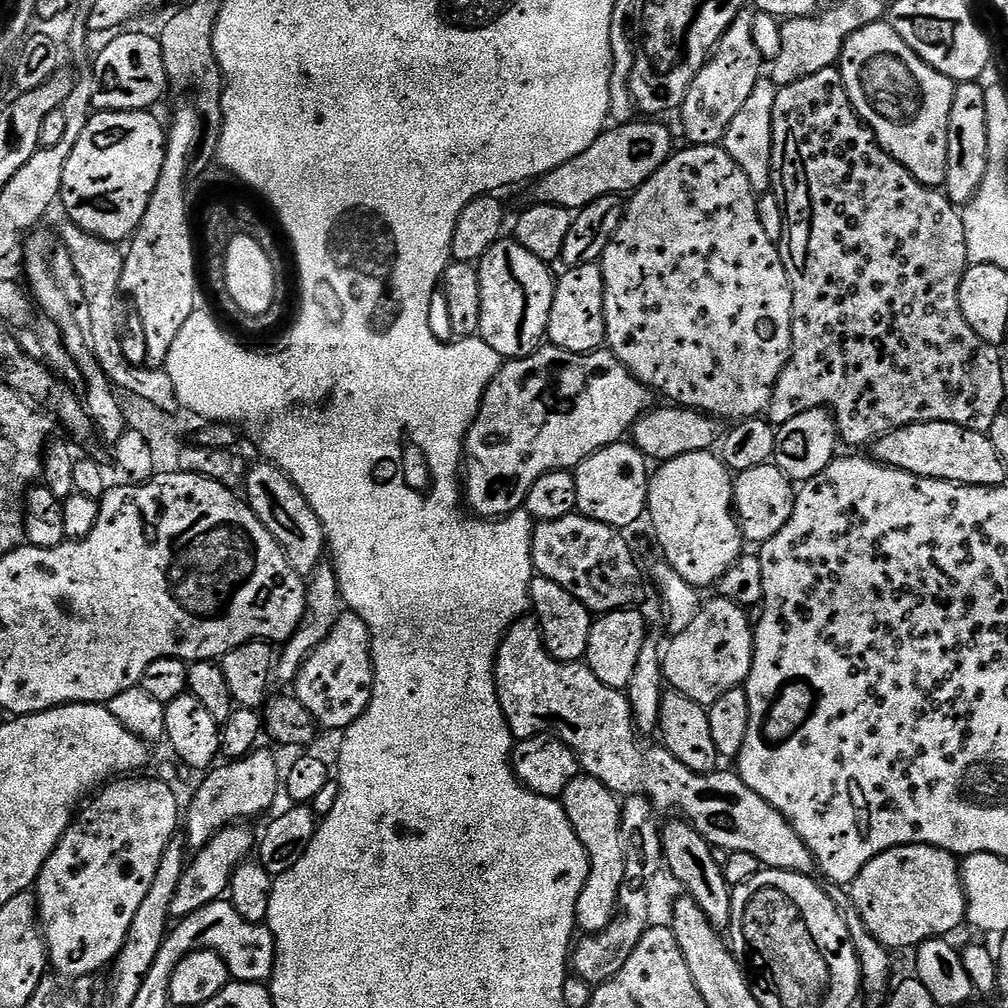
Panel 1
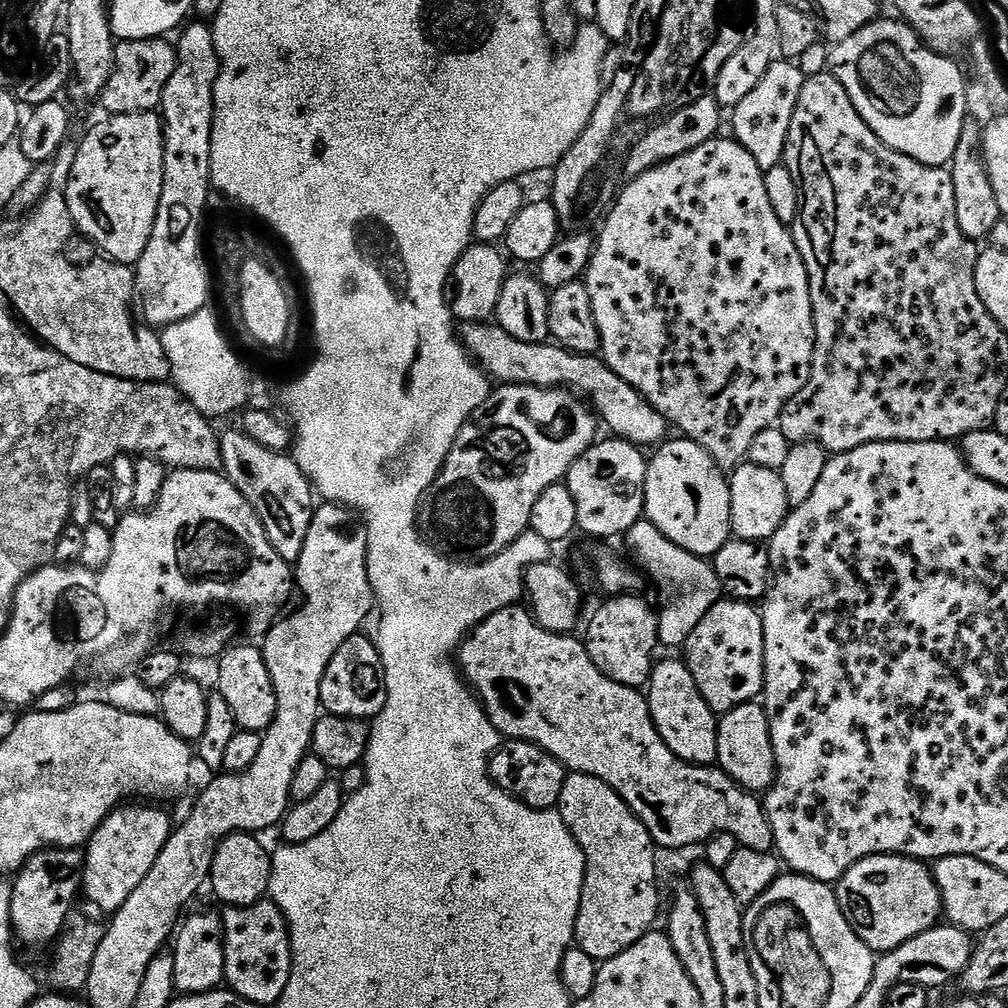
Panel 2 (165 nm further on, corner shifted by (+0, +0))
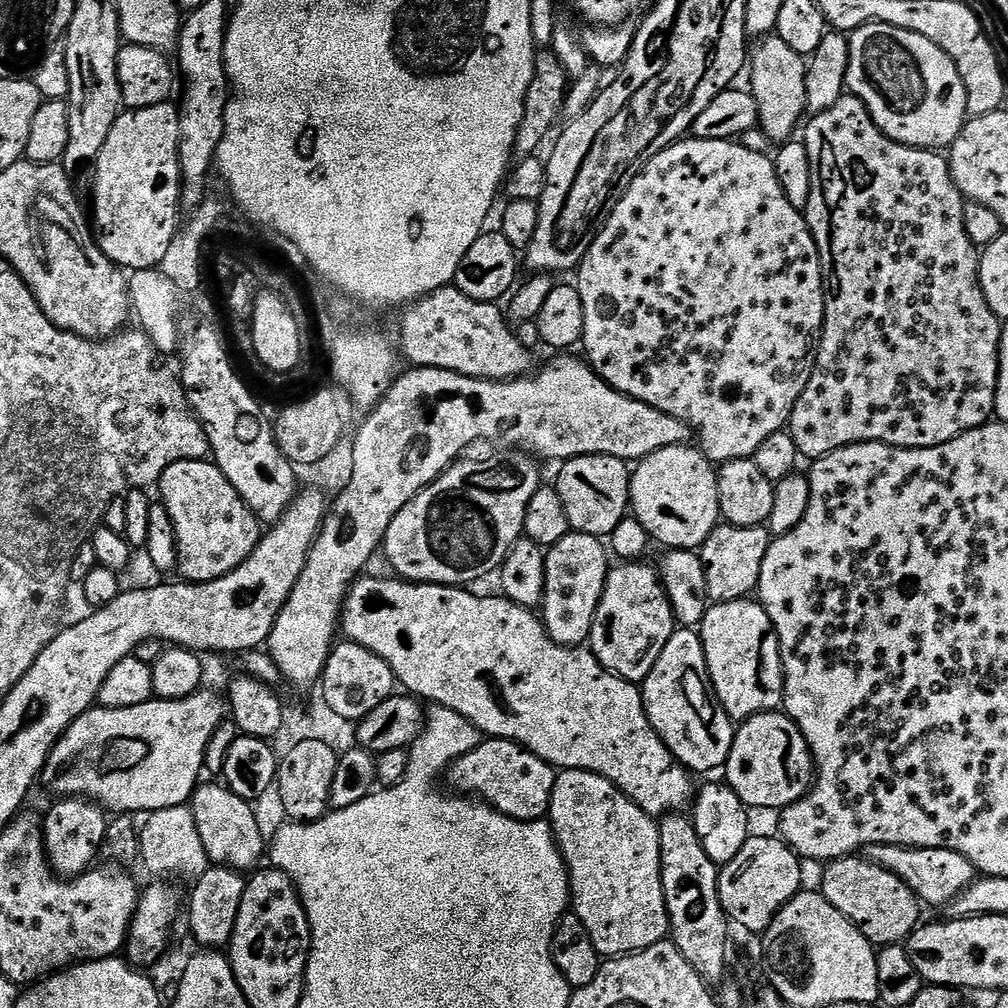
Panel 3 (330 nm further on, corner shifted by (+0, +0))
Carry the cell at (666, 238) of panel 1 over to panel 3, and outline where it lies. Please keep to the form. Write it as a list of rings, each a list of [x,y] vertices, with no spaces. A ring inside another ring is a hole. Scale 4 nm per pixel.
[[[695,138],[677,140],[675,144],[671,144],[669,148],[662,150],[654,158],[650,158],[650,162],[636,175],[634,182],[630,182],[630,186],[624,191],[612,213],[608,215],[604,227],[594,238],[590,250],[584,255],[584,260],[575,273],[574,283],[582,294],[582,314],[584,315],[582,349],[584,348],[585,353],[583,352],[583,355],[586,357],[587,363],[591,364],[596,374],[614,390],[618,390],[635,400],[646,402],[650,406],[678,418],[683,424],[687,424],[692,429],[695,439],[697,441],[700,439],[698,441],[700,451],[712,461],[713,465],[719,466],[728,464],[731,460],[746,460],[755,457],[758,446],[762,446],[762,442],[766,442],[766,438],[770,438],[770,434],[785,431],[786,425],[792,419],[794,406],[798,402],[798,398],[802,398],[802,390],[806,390],[812,372],[816,369],[816,353],[820,347],[820,335],[824,329],[824,271],[820,265],[818,246],[808,228],[805,213],[801,209],[790,206],[790,198],[786,198],[786,194],[778,182],[776,166],[771,155],[750,150],[744,143],[736,140],[698,140]]]

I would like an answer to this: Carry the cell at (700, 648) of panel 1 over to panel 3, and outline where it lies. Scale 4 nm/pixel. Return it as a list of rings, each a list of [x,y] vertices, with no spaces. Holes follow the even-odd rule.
[[[752,598],[716,602],[698,628],[706,650],[712,690],[733,722],[743,722],[763,712],[775,712],[784,702],[784,667],[778,634],[764,605]]]

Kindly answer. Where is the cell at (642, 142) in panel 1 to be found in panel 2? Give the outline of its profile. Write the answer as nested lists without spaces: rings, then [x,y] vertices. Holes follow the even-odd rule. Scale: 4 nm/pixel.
[[[705,94],[702,98],[690,102],[690,106],[653,123],[633,144],[622,165],[623,175],[628,178],[640,176],[643,172],[654,170],[659,164],[670,162],[682,154],[690,154],[690,150],[698,150],[698,146],[717,139],[721,135],[720,115],[722,109],[715,95]]]

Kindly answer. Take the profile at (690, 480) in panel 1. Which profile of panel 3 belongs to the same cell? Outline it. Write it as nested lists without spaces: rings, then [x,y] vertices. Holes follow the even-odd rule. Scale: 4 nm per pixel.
[[[688,444],[666,446],[644,457],[635,465],[632,472],[631,515],[642,524],[655,543],[657,540],[658,543],[665,544],[665,549],[699,549],[722,520],[717,475],[717,469],[712,461],[700,451],[699,447]]]

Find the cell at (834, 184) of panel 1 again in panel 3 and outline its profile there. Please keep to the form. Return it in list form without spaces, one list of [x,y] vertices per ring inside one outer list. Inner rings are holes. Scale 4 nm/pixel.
[[[851,94],[841,96],[838,102],[834,102],[834,106],[830,106],[828,110],[815,113],[811,119],[809,119],[802,128],[802,139],[806,146],[806,154],[810,154],[810,170],[812,171],[810,202],[806,209],[806,219],[808,221],[808,228],[812,232],[814,242],[818,246],[820,265],[824,271],[824,329],[820,335],[820,347],[816,353],[816,369],[812,372],[812,377],[806,386],[806,390],[802,390],[802,398],[798,398],[798,402],[792,411],[790,431],[794,438],[794,446],[799,450],[801,457],[807,458],[807,456],[809,456],[809,461],[815,462],[821,460],[824,456],[830,455],[834,450],[845,448],[851,444],[889,444],[895,448],[929,448],[930,446],[942,446],[946,442],[958,438],[963,432],[969,432],[970,430],[980,428],[984,424],[989,423],[989,421],[993,419],[996,410],[996,387],[998,386],[998,376],[1000,374],[1000,330],[1002,321],[996,317],[994,310],[990,310],[990,306],[986,302],[986,294],[982,294],[982,286],[980,285],[980,252],[976,244],[970,242],[970,234],[966,234],[966,218],[964,217],[966,197],[961,194],[958,190],[958,186],[954,182],[949,157],[936,150],[912,148],[909,144],[900,144],[896,140],[891,140],[889,136],[873,122],[872,116],[866,110],[866,106],[863,102],[860,101],[857,96]]]

